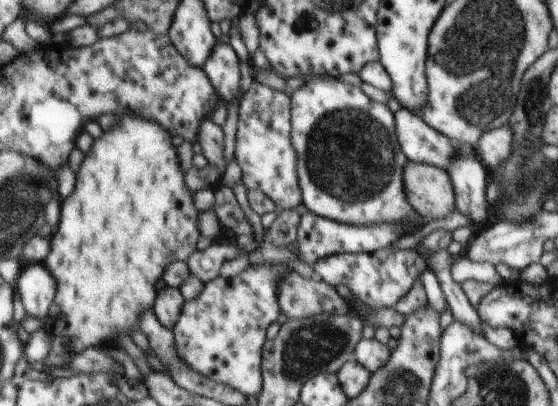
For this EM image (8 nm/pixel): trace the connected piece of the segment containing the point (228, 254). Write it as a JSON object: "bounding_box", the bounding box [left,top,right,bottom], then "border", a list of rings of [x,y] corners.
{"bounding_box":[186,244,240,283],"border":[[[212,244],[204,251],[194,250],[186,261],[189,271],[203,283],[209,283],[220,274],[220,268],[226,260],[236,258],[240,253],[237,245]]]}

